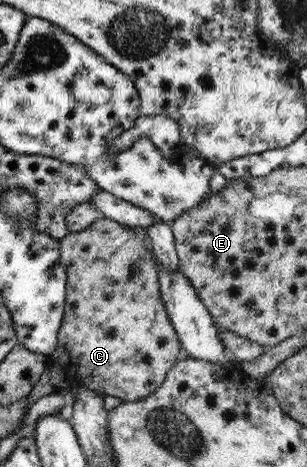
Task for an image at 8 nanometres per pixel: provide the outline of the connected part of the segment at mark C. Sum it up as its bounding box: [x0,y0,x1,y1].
[47,217,182,402]

